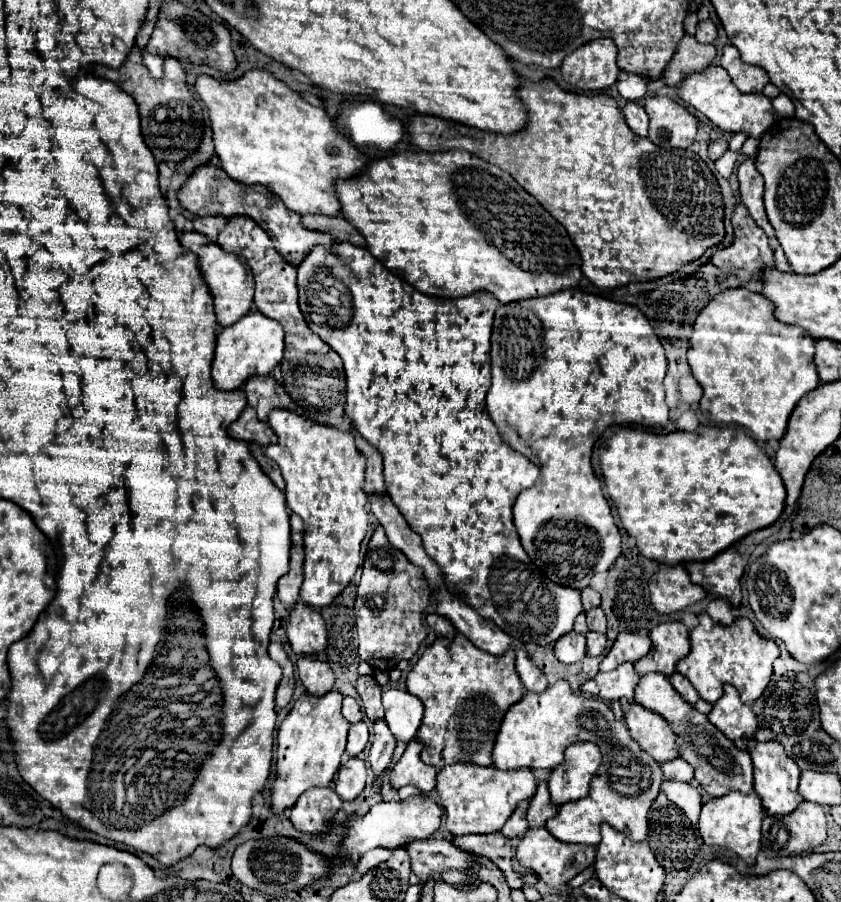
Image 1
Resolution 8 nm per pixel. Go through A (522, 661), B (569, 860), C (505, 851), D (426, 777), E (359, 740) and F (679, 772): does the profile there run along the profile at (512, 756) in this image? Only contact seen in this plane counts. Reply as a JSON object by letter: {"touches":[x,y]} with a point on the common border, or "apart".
{"A":{"touches":[538,692]},"B":{"touches":[566,841]},"C":"apart","D":"apart","E":"apart","F":{"touches":[662,772]}}

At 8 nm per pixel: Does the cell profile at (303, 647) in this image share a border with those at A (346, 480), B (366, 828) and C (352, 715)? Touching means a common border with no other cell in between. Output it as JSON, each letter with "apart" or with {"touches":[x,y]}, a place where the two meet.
{"A":{"touches":[308,605]},"B":"apart","C":"apart"}

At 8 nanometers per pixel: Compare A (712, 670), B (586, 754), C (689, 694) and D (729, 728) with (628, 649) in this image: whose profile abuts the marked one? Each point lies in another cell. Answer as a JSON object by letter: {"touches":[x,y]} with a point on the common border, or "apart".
{"A":"apart","B":"apart","C":"apart","D":"apart"}

